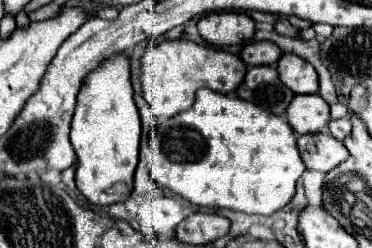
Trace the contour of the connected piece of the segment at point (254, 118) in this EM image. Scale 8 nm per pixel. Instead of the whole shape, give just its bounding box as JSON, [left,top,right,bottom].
[145,88,305,216]

